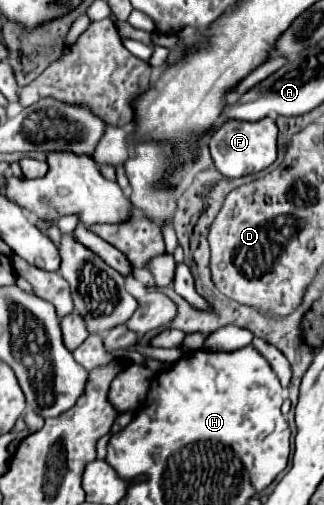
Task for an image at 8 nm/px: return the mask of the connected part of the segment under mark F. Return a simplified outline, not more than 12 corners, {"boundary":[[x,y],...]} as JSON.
{"boundary":[[224,122],[210,138],[220,174],[240,178],[278,158],[278,126]]}

